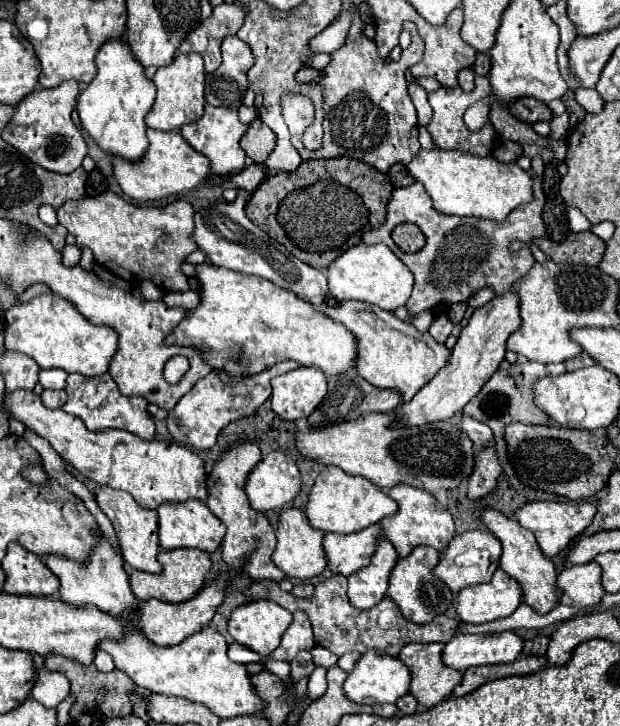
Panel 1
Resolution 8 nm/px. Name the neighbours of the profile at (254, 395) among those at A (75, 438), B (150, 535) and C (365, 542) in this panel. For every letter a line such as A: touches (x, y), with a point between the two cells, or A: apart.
A: touches (184, 445)
B: apart
C: apart

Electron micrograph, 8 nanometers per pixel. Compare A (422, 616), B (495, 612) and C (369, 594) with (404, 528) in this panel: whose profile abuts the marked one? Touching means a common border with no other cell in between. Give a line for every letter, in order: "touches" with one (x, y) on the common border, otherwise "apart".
A: touches (417, 546)
B: apart
C: touches (391, 543)

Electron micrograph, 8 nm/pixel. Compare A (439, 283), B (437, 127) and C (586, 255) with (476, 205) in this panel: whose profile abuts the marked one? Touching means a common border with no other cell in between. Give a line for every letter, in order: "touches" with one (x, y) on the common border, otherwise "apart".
A: touches (474, 216)
B: touches (461, 149)
C: apart

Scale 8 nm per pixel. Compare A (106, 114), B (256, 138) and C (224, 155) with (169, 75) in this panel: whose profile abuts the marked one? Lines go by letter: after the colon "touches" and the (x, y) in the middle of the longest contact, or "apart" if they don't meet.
A: touches (152, 103)
B: apart
C: touches (195, 120)

